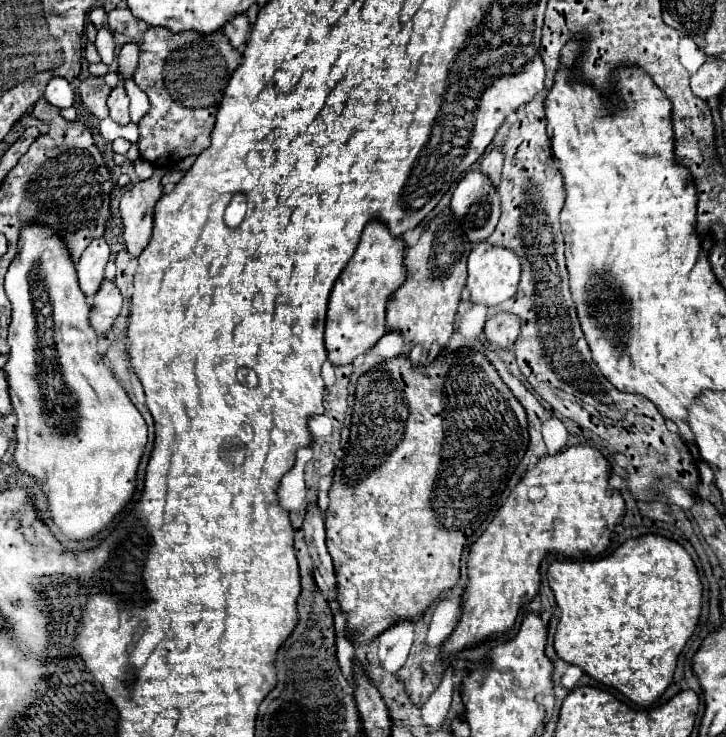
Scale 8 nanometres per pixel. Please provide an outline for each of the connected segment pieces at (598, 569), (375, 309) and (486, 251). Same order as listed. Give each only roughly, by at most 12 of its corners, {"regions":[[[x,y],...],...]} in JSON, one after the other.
{"regions":[[[661,535],[553,561],[557,655],[633,703],[671,685],[703,585]],[[373,219],[329,295],[325,347],[347,365],[385,335],[407,243]],[[483,241],[467,259],[471,303],[515,295],[521,263]]]}

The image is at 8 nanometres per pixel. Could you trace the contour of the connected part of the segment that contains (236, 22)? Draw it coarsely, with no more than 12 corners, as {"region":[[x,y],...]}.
{"region":[[235,15],[223,33],[233,47],[247,41],[247,15]]}

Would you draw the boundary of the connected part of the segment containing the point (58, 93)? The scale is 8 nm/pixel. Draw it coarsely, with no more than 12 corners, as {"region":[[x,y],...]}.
{"region":[[53,77],[43,97],[55,107],[71,107],[75,101],[69,81]]}

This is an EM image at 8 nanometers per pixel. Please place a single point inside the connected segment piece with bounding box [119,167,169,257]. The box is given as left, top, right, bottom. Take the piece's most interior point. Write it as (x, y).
(136, 208)

